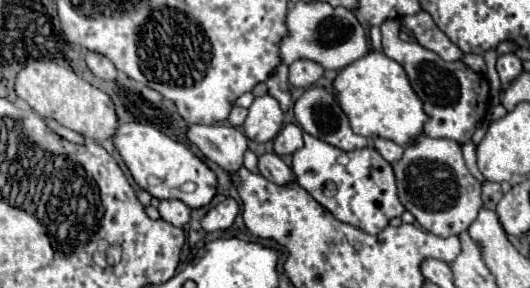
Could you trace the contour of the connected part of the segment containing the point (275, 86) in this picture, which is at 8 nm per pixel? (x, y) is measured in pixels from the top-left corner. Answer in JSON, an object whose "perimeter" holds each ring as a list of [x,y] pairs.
{"perimeter":[[[278,64],[268,80],[266,80],[266,86],[268,86],[268,94],[274,96],[278,102],[280,102],[280,108],[286,112],[294,102],[292,102],[292,96],[290,96],[290,86],[288,86],[288,66],[286,64]]]}

